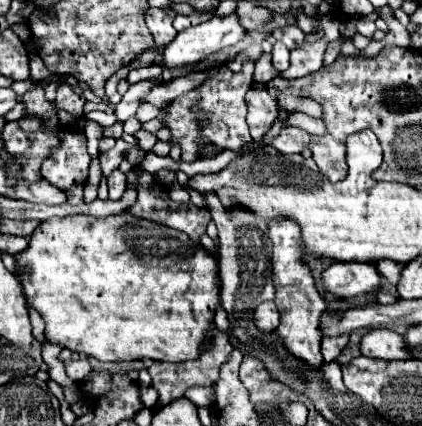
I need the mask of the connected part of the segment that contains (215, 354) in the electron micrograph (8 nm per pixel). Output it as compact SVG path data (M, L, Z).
M214 329L212 331L212 345L210 345L210 349L206 349L200 355L200 359L196 359L196 361L184 361L184 363L158 363L158 361L148 361L146 365L148 365L148 371L152 375L152 387L160 393L158 407L164 407L164 405L168 405L174 399L180 399L188 387L208 387L208 385L214 385L214 381L218 379L218 371L220 371L222 363L228 361L232 349L234 347L230 345L228 335Z

